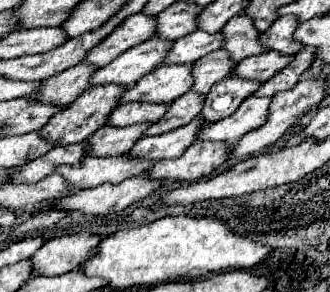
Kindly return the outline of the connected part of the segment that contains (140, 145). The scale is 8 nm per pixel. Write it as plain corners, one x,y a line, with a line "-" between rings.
197,117
189,125
183,125
181,129
175,129
171,133
141,137
137,141
135,149
131,151
131,155
139,155
139,157
145,157
145,159
151,159
151,161
175,159
175,157
183,155
185,149
189,149
189,145
193,145
193,141
197,139
197,133
207,123
209,121
205,121
203,117

